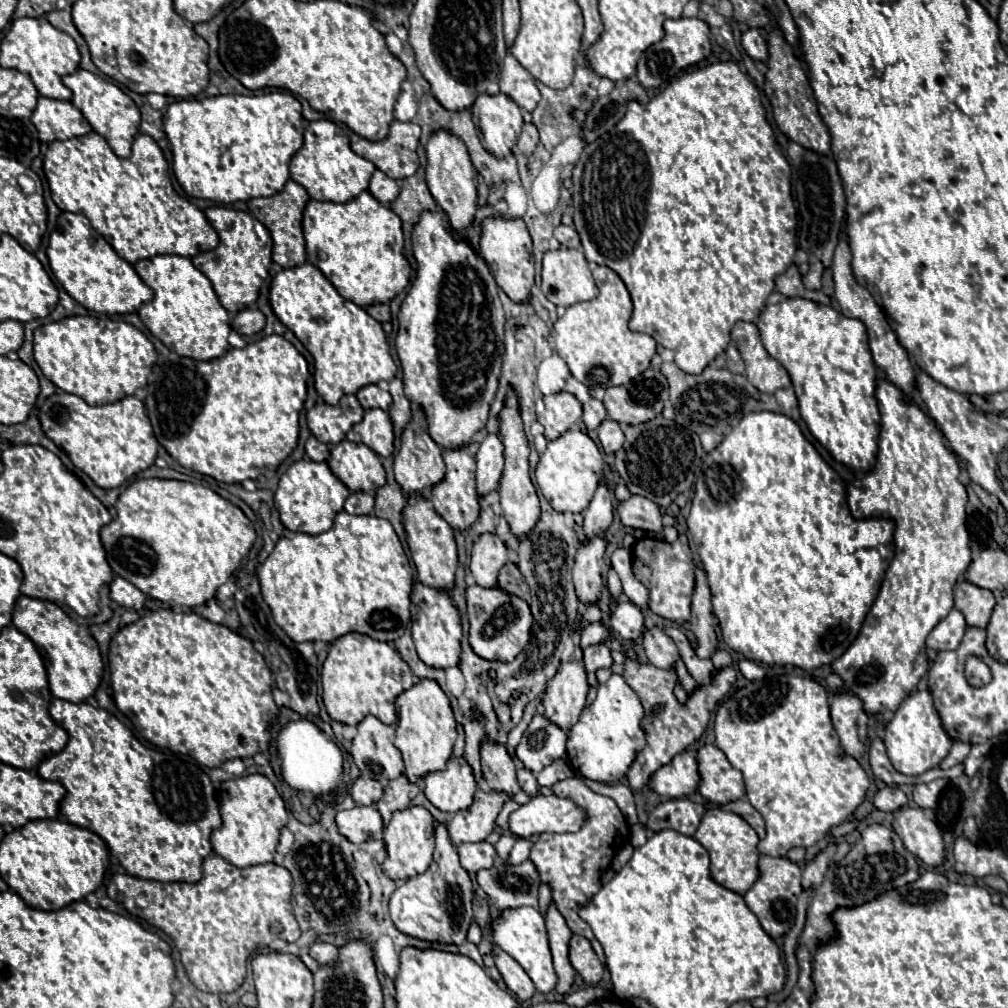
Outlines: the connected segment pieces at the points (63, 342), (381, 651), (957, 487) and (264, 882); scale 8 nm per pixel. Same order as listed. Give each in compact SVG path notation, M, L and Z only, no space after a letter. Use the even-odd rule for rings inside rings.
M82 315L82 317L64 317L60 321L42 325L34 331L34 359L42 373L66 393L82 397L88 405L106 405L134 395L136 389L146 387L148 375L156 363L156 349L152 341L134 325L110 319L106 315Z
M346 633L330 645L322 665L322 699L328 715L344 725L358 725L366 715L378 717L386 725L396 723L396 697L414 685L414 675L406 661L388 643L362 633Z
M886 377L878 379L876 401L882 415L878 455L874 467L862 479L848 485L848 505L856 519L892 517L896 521L896 551L858 639L838 661L832 663L834 673L844 679L850 693L856 693L864 701L864 709L868 713L880 713L882 709L896 711L904 697L916 689L920 677L928 669L924 641L936 623L942 621L954 607L952 589L972 563L972 551L968 545L970 537L966 529L968 493L958 481L960 465L956 461L956 453L944 445L942 433L934 419L930 419L918 403L908 401L904 393Z
M210 855L202 865L202 879L198 883L168 883L146 881L132 875L114 875L108 885L108 897L122 903L132 915L150 919L148 923L162 929L178 947L182 965L190 981L206 993L232 993L246 977L246 961L252 953L268 947L272 937L282 937L288 943L298 941L300 927L292 913L292 889L294 881L288 869L276 863L254 865L238 869L224 861L220 855Z

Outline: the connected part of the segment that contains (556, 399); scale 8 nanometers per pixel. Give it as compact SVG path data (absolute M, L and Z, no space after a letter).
M554 393L544 397L544 411L538 421L544 425L544 437L548 441L564 435L572 423L582 419L583 408L578 399L570 393Z

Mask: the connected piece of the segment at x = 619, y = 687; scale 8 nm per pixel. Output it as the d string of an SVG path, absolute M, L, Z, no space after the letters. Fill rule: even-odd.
M612 675L598 687L598 697L592 707L586 707L578 723L570 729L568 737L568 761L576 773L586 779L606 785L618 783L630 769L636 755L646 745L646 733L642 729L644 707L638 695L630 689L622 675Z

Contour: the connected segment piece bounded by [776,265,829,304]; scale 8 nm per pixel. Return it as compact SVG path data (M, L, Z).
M790 265L782 275L776 277L776 291L786 295L786 297L801 297L810 299L817 303L828 301L829 297L820 292L820 290L808 290L802 283L802 275L796 265Z

